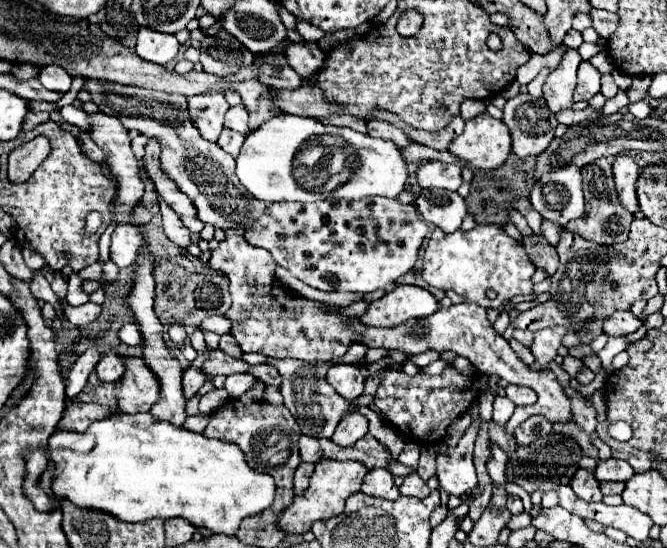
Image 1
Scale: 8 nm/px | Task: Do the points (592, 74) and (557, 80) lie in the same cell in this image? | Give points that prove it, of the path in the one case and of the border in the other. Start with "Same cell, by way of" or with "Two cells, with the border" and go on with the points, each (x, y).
Two cells, with the border (575, 102), (573, 94), (575, 88), (577, 87), (577, 70), (578, 67), (583, 63), (583, 61)

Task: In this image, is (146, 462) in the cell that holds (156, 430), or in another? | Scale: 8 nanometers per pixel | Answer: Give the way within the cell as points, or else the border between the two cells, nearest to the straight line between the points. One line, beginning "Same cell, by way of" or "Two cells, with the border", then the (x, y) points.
Same cell, by way of (155, 465)

